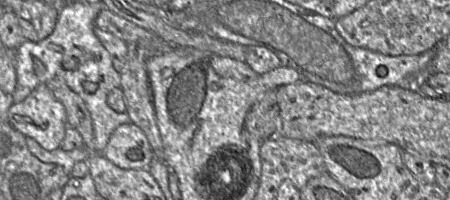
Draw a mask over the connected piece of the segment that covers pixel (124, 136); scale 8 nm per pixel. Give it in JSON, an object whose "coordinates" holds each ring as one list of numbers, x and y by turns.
{"coordinates":[[133,123,117,127,100,154,122,169,148,169,156,157,145,133]]}

